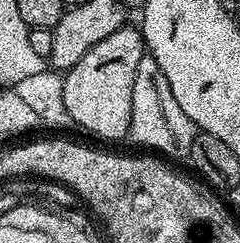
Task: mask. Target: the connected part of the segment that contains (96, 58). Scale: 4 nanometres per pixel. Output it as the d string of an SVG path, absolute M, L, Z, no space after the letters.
M124 25L105 41L93 45L77 65L62 76L63 103L76 128L84 127L99 139L127 139L131 130L133 81L145 54L143 32L138 26Z

